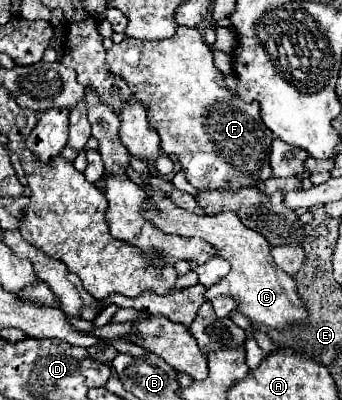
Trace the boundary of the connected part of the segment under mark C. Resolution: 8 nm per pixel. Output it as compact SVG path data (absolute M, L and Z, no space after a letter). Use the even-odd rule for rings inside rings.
M151 190L149 200L145 202L147 210L147 220L151 220L157 228L165 230L167 234L179 234L185 238L199 236L213 244L217 248L217 254L223 256L231 264L231 272L221 278L217 284L205 290L205 300L213 300L217 296L231 296L239 306L235 312L245 314L253 324L263 324L269 330L285 330L291 328L293 324L305 326L309 310L301 296L297 294L297 284L295 280L281 272L279 266L275 264L271 256L271 244L255 230L247 228L237 214L233 212L221 212L217 216L197 216L191 212L185 212L177 208L168 194L161 190ZM157 208L159 212L153 212Z

